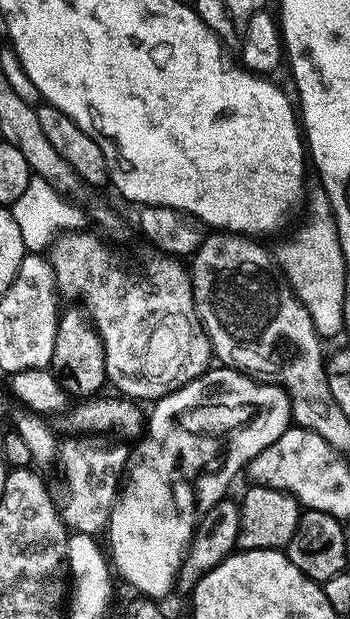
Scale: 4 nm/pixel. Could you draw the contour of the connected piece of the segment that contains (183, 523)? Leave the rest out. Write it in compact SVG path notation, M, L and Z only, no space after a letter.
M216 365L185 387L155 400L151 407L152 412L149 410L146 415L146 430L128 453L126 478L109 513L106 547L115 574L140 591L136 593L160 601L163 595L173 594L183 553L206 509L225 498L236 474L239 471L241 474L266 445L274 445L274 441L288 431L292 423L292 406L288 392L280 384L265 383L243 371Z

